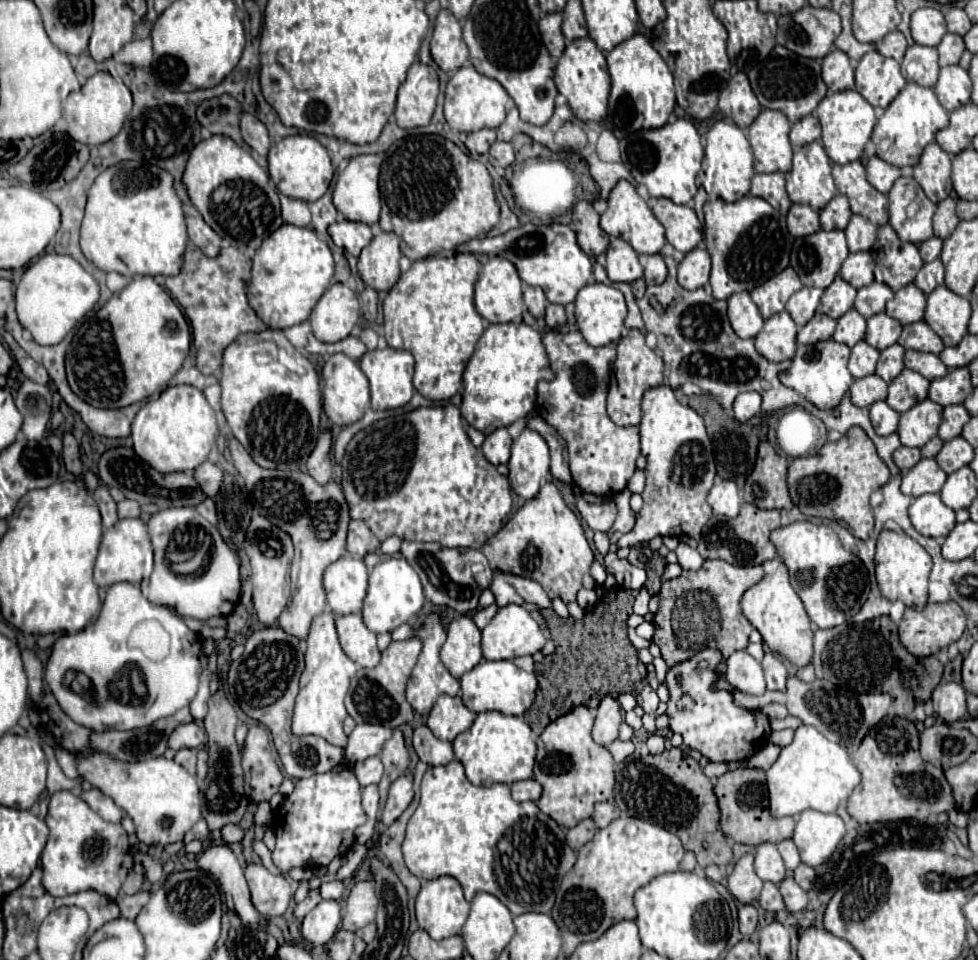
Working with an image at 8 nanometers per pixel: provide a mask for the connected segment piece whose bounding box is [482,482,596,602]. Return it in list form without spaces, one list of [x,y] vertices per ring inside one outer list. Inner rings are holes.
[[[546,482],[540,488],[540,492],[532,500],[528,500],[502,526],[502,530],[494,538],[490,538],[484,544],[482,552],[486,554],[492,568],[540,582],[540,586],[546,590],[550,598],[562,598],[564,602],[572,602],[576,600],[576,592],[582,586],[584,588],[596,586],[588,574],[590,564],[594,562],[592,548],[588,546],[588,540],[576,514],[564,504],[556,484],[552,482]],[[538,574],[542,578],[534,578]]]

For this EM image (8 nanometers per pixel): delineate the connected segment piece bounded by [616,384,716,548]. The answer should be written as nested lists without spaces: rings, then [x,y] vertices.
[[[654,386],[644,392],[642,398],[642,422],[640,422],[640,446],[642,446],[642,456],[648,460],[646,466],[646,488],[642,492],[644,506],[638,512],[636,526],[628,532],[622,534],[616,542],[618,548],[628,548],[636,546],[642,542],[648,542],[656,536],[682,536],[688,534],[690,538],[698,540],[702,534],[702,528],[712,516],[712,508],[706,502],[706,494],[710,492],[714,478],[716,478],[716,468],[714,468],[714,454],[712,454],[712,442],[706,434],[706,426],[702,416],[698,416],[690,406],[684,406],[676,400],[674,392],[670,386]]]

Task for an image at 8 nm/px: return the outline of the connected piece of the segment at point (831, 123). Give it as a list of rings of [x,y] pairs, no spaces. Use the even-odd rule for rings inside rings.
[[[856,90],[826,94],[826,98],[816,108],[816,116],[822,124],[824,150],[832,162],[848,164],[848,162],[854,162],[862,156],[864,146],[870,140],[872,128],[876,124],[876,114],[874,114],[874,108]]]

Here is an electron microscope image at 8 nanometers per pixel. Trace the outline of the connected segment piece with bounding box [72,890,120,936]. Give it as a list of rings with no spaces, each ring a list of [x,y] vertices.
[[[92,890],[74,894],[72,904],[84,908],[88,912],[88,916],[90,916],[90,928],[88,928],[86,936],[92,936],[106,922],[110,922],[110,920],[120,916],[120,910],[118,910],[118,906],[116,906],[116,902],[112,898],[102,896],[98,892],[92,892]]]

